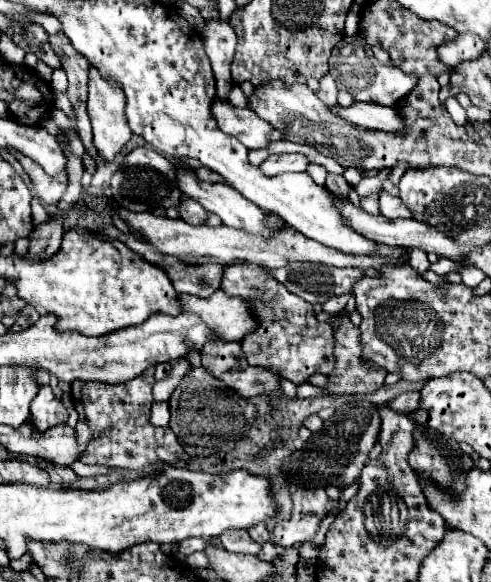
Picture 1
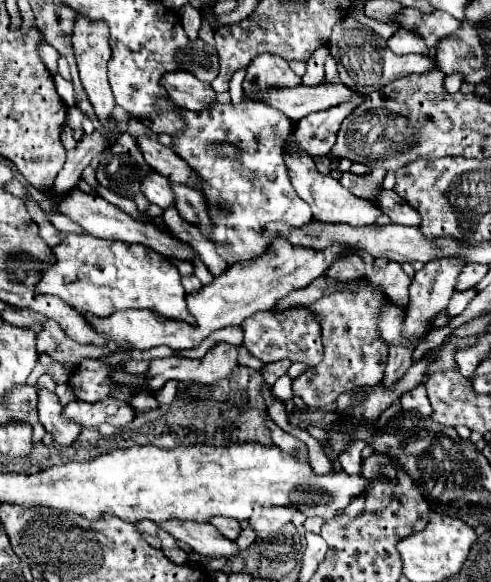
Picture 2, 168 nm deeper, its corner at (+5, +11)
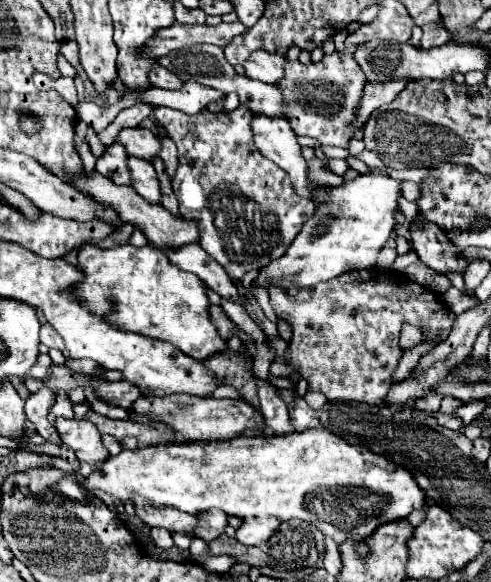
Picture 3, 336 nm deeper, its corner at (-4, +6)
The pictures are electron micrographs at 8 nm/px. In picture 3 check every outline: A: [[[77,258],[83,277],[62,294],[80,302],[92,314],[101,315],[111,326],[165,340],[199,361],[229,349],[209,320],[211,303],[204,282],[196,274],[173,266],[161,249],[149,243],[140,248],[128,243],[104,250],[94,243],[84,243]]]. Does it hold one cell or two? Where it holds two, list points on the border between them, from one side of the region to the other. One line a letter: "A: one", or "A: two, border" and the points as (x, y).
A: one

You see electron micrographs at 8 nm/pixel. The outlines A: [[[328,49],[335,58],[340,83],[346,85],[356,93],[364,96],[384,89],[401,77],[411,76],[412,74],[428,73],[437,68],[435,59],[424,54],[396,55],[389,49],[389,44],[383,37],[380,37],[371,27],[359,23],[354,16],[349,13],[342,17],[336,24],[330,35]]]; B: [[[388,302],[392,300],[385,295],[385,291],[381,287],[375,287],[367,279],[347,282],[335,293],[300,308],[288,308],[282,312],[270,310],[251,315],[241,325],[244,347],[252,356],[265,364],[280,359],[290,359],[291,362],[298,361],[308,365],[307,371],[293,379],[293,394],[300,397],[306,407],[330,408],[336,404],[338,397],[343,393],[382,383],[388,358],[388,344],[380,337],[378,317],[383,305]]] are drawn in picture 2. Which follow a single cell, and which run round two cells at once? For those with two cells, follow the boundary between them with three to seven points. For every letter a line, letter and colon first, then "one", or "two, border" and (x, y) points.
A: one
B: two, border (303, 306), (318, 322), (322, 345), (321, 360), (314, 365), (308, 366)

